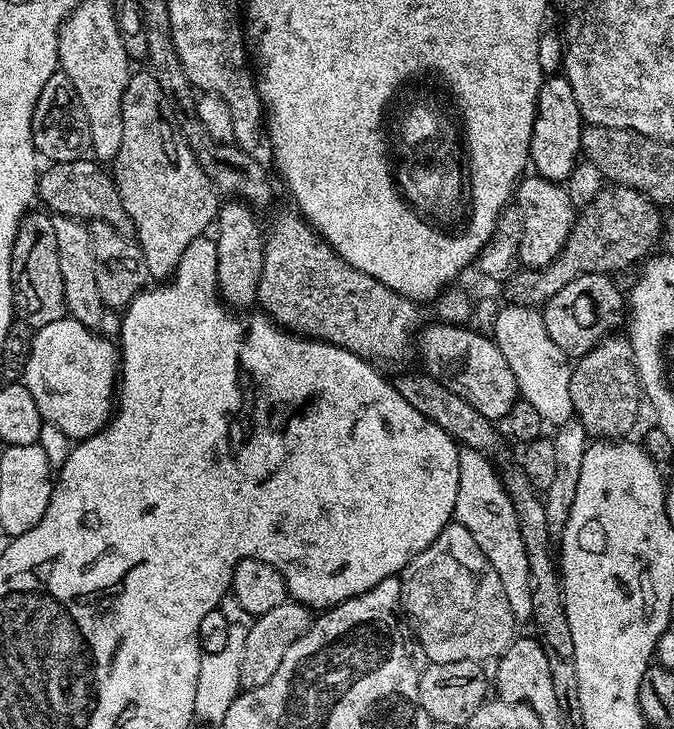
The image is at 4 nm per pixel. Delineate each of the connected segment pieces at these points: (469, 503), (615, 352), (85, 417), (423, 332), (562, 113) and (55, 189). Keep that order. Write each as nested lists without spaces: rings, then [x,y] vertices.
[[[464,450],[460,453],[460,473],[458,474],[458,498],[456,499],[455,523],[466,526],[470,534],[474,534],[474,542],[482,550],[482,554],[494,566],[494,570],[502,578],[502,590],[506,590],[506,602],[510,602],[510,610],[515,614],[517,621],[524,622],[532,615],[530,610],[530,566],[526,558],[526,546],[522,546],[520,523],[512,500],[504,488],[501,473],[491,459],[482,452]]]
[[[620,334],[607,336],[605,340],[600,340],[587,352],[579,357],[572,364],[570,374],[570,398],[572,399],[572,410],[575,419],[579,420],[584,431],[589,437],[601,440],[618,440],[629,435],[628,431],[636,424],[636,419],[640,416],[640,404],[642,408],[642,393],[640,391],[640,379],[636,363],[632,357],[631,339],[620,337]]]
[[[65,318],[58,322],[50,322],[46,326],[35,329],[32,338],[32,349],[26,362],[22,382],[34,394],[34,403],[38,406],[38,414],[44,422],[58,426],[62,433],[72,442],[85,440],[102,430],[114,411],[114,397],[118,392],[118,373],[120,370],[120,353],[117,345],[112,344],[99,331],[87,328],[82,322]]]
[[[425,323],[418,332],[423,371],[435,380],[441,380],[450,391],[458,394],[458,398],[470,402],[470,406],[474,406],[478,414],[482,414],[487,420],[498,422],[518,399],[514,370],[510,370],[506,358],[502,358],[502,350],[498,350],[491,335],[484,333],[483,336],[469,326],[435,323]]]
[[[563,74],[549,75],[538,90],[534,130],[530,134],[528,159],[535,175],[557,182],[567,181],[582,156],[580,139],[584,126],[578,102],[574,98],[574,89],[570,87],[568,79]]]
[[[81,156],[74,160],[53,161],[46,167],[48,168],[45,171],[43,169],[37,177],[37,197],[51,213],[86,222],[106,221],[123,237],[135,237],[136,227],[133,219],[125,212],[116,181],[99,161]]]

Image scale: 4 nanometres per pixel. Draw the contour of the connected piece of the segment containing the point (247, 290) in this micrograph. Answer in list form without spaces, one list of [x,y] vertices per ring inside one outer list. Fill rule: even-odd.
[[[237,198],[219,205],[214,221],[214,251],[218,254],[218,286],[221,300],[232,310],[248,310],[256,304],[256,287],[262,278],[264,236],[256,222],[257,213]]]

